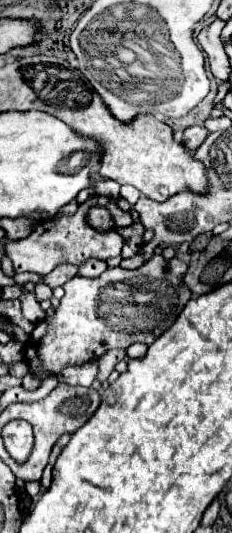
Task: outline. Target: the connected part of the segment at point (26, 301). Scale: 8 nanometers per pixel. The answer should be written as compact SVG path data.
M20 286L20 288L22 288L22 296L20 296L20 302L22 302L22 314L26 316L26 320L32 320L32 322L36 324L36 322L40 322L42 318L46 318L44 310L42 310L40 304L36 302L34 292L28 292L24 286Z

